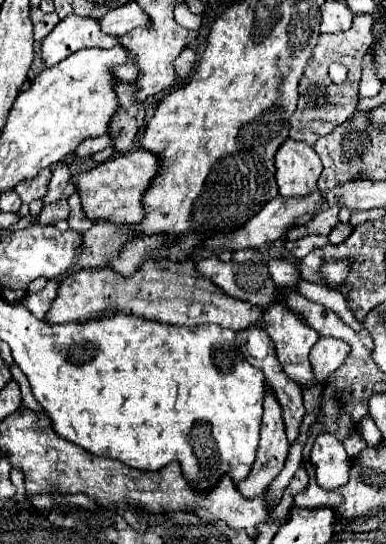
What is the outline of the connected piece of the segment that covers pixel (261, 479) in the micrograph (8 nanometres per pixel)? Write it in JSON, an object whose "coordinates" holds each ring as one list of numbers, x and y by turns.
{"coordinates":[[265,391,263,407,265,411,261,425,261,441,257,447,255,465,249,477,243,483,237,483,237,491,247,499,253,499,267,491,269,483,283,469,289,453,289,443,283,431,283,411,279,411,279,405,275,403,275,395,271,395,271,391]]}

